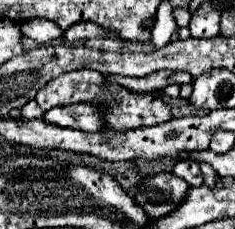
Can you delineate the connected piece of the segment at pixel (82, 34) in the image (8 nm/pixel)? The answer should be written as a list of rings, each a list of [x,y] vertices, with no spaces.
[[[82,22],[82,24],[74,24],[74,28],[66,30],[64,38],[74,42],[74,40],[88,40],[92,38],[102,38],[106,36],[106,30],[100,30],[100,26],[90,24],[90,22]]]

